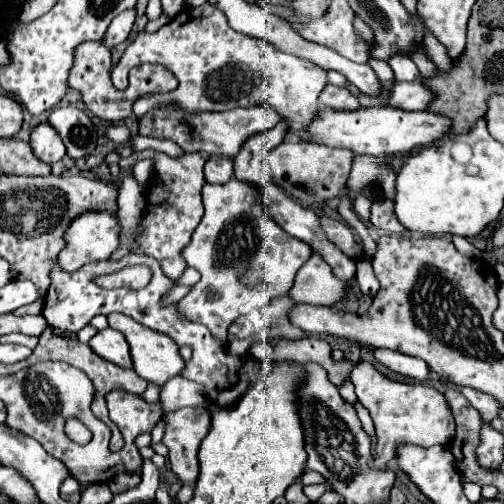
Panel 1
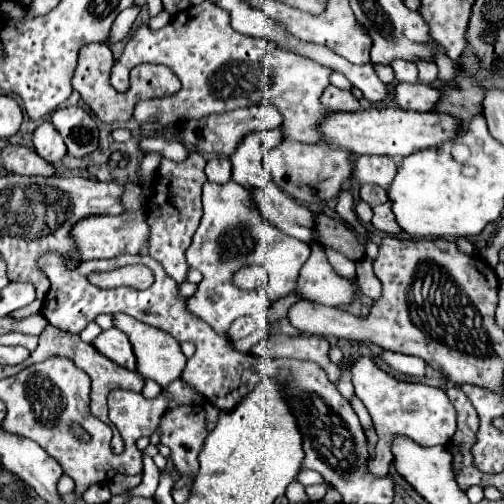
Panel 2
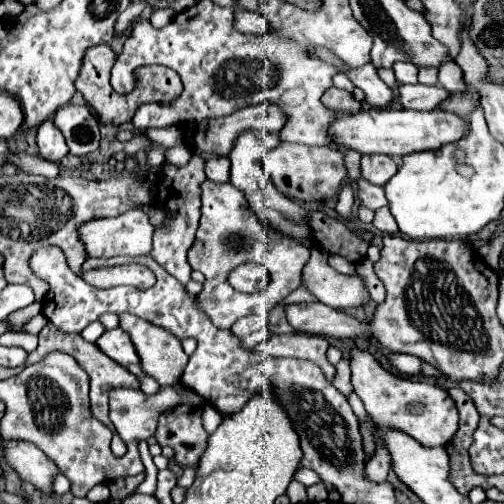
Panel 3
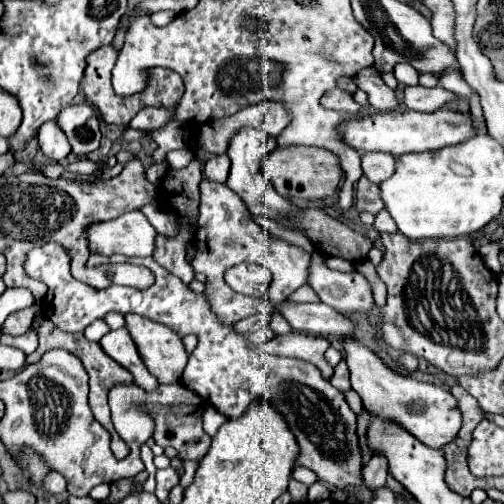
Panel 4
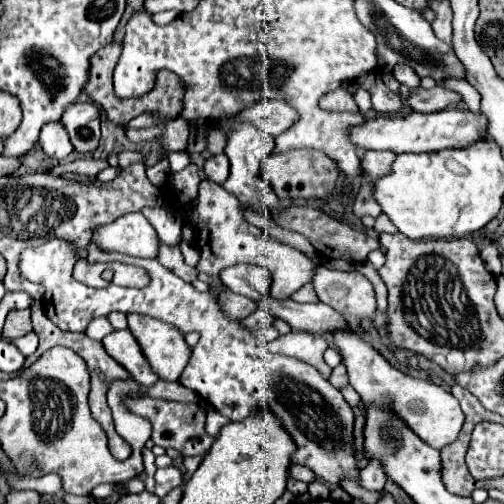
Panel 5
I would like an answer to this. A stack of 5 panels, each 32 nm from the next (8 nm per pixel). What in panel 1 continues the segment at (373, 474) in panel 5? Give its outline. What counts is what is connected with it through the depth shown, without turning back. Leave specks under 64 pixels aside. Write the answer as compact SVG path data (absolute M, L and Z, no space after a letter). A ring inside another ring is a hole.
M360 362L352 370L350 380L356 386L358 402L364 408L368 408L376 426L376 434L378 434L376 466L378 468L384 468L396 456L398 446L414 444L414 446L430 448L436 444L448 444L448 440L452 440L454 436L452 412L446 404L446 398L438 390L432 390L432 386L400 384L400 382L388 380L368 362Z

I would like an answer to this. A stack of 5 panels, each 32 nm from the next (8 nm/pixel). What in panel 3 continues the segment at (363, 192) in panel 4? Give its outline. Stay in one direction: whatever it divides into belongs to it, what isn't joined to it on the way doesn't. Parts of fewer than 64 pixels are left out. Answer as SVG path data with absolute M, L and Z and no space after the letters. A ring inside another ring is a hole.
M363 178L357 181L357 185L357 195L360 205L376 211L378 208L388 204L383 187L371 184Z

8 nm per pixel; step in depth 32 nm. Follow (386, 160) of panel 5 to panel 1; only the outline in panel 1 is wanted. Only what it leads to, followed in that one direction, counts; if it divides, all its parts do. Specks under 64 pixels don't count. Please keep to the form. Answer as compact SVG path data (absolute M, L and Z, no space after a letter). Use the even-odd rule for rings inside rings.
M356 156L352 162L352 172L348 178L348 192L358 194L368 184L378 182L386 194L386 198L394 200L396 196L396 174L388 168L388 164L382 164L382 156Z

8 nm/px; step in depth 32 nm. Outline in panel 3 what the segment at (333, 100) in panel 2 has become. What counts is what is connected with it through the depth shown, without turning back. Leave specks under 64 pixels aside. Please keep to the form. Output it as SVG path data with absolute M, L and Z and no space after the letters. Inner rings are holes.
M328 88L324 94L322 94L322 104L334 112L342 112L342 114L356 114L360 112L360 102L346 90L340 90L340 88Z

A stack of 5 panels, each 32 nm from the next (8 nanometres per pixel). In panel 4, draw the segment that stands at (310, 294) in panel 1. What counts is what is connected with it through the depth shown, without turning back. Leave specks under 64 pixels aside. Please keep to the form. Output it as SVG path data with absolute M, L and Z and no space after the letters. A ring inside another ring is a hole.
M314 250L308 266L308 284L320 302L330 304L342 314L368 312L374 304L366 278L358 272L338 272L326 266L326 258Z

